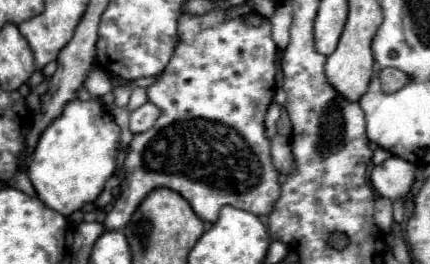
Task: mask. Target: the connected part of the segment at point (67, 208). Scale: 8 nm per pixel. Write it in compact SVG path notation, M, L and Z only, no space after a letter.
M83 100L69 102L63 114L41 134L27 170L39 200L63 216L73 214L87 202L95 202L107 178L115 172L117 144L119 126L101 104Z

